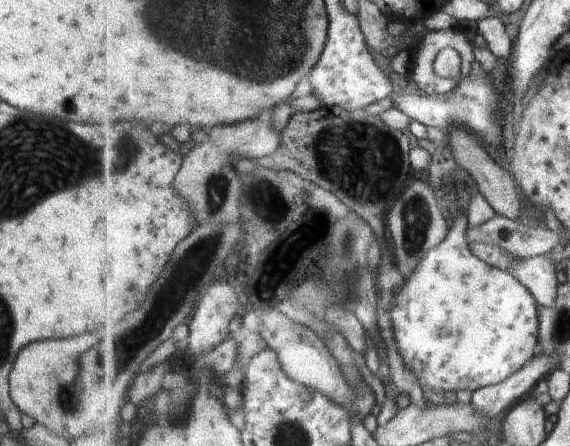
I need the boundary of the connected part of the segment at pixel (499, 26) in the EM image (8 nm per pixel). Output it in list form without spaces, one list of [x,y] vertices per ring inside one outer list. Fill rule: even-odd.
[[[489,17],[478,21],[478,33],[488,41],[488,48],[498,58],[507,60],[512,57],[514,51],[513,31],[499,17]]]

